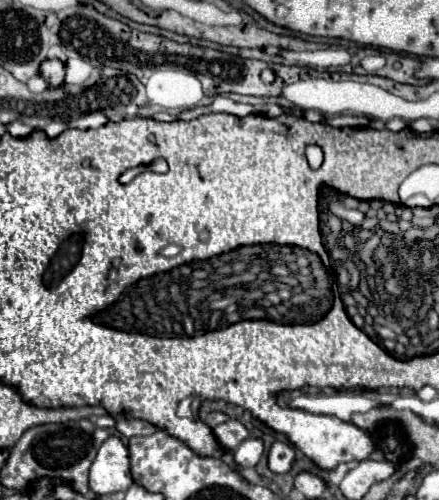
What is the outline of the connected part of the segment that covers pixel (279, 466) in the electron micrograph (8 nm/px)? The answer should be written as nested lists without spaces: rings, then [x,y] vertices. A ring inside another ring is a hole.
[[[273,442],[269,448],[269,470],[279,474],[289,472],[293,458],[295,458],[295,450],[289,444]]]

